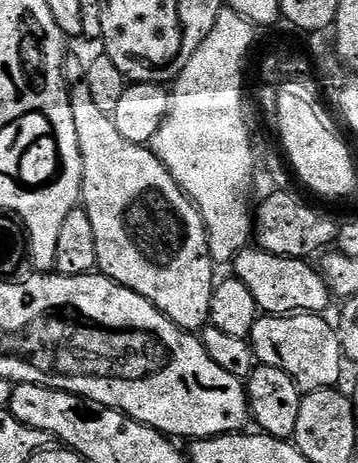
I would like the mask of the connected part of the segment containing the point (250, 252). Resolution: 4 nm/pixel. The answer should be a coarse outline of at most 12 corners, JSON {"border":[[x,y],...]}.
{"border":[[247,246],[232,261],[259,313],[322,314],[330,287],[309,259]]}

